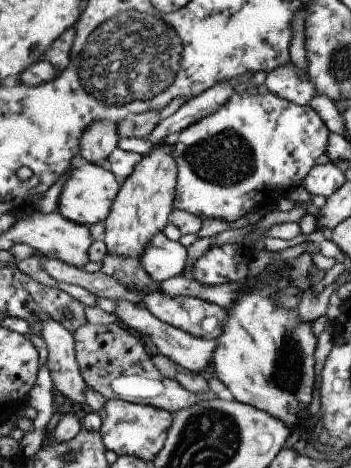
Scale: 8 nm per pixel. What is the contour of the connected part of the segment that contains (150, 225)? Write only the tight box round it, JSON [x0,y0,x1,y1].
[104,144,178,259]

